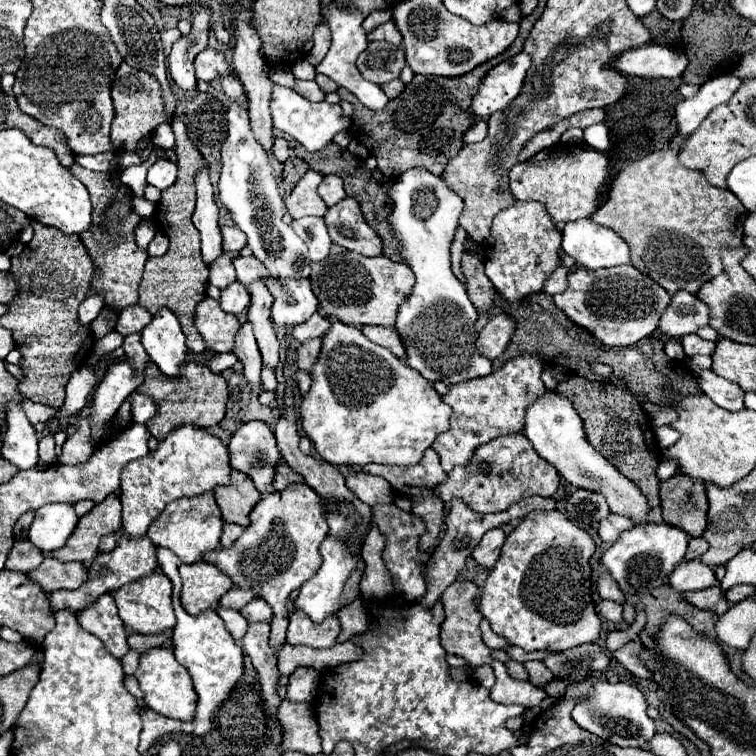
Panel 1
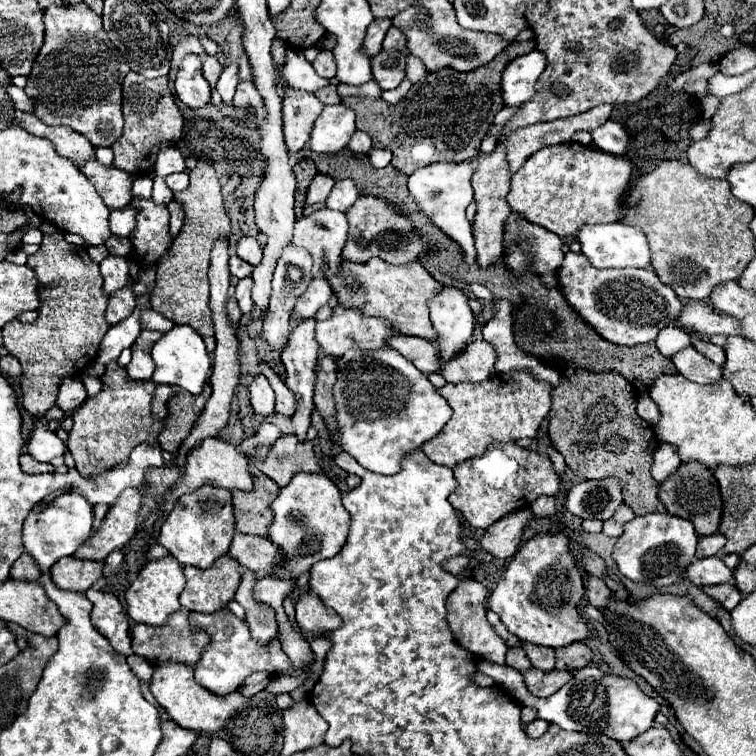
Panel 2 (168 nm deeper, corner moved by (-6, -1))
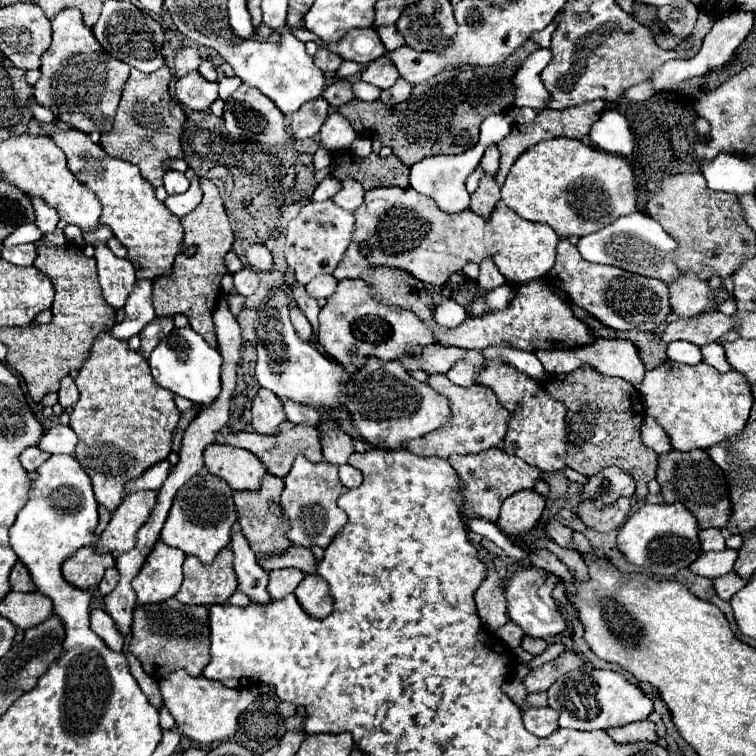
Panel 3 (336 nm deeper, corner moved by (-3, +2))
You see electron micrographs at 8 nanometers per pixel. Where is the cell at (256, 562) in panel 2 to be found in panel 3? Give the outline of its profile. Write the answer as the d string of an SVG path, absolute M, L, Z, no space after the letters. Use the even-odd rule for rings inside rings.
M292 547L290 551L286 551L284 555L272 555L268 559L262 559L260 561L262 569L264 571L274 571L274 569L284 569L284 567L296 567L304 573L316 573L316 557L312 553L312 549L308 547Z

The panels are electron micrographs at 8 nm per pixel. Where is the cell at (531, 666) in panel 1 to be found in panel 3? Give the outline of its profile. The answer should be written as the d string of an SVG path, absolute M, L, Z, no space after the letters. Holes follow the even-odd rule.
M524 635L520 647L522 647L524 651L528 651L530 655L540 655L540 653L546 649L546 641L544 641L544 639L532 639L532 637Z

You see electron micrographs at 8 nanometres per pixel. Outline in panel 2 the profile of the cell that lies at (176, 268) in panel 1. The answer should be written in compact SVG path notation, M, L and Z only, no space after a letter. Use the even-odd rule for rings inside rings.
M199 160L197 166L189 172L189 186L183 192L173 194L181 204L185 218L179 236L175 238L169 254L165 254L157 264L157 284L151 292L151 308L175 324L189 324L203 336L203 342L209 352L215 350L215 330L209 308L209 252L219 236L229 238L229 218L223 210L221 186L215 176L215 170L209 162Z

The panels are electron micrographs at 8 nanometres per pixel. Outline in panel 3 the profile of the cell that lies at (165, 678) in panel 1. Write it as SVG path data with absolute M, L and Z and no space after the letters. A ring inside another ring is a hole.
M182 669L174 671L172 675L160 681L160 693L162 693L164 705L176 719L178 731L202 745L210 745L214 741L224 741L234 737L242 711L246 711L248 705L258 697L256 687L228 689L220 681L212 681L206 677L190 677Z

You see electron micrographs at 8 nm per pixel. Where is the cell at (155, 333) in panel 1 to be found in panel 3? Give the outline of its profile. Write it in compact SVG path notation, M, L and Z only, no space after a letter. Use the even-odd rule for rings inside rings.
M190 327L174 329L168 337L160 341L160 345L150 355L150 369L154 381L170 389L174 395L180 395L196 405L208 407L220 395L220 365L222 357L218 349L212 349L196 331Z

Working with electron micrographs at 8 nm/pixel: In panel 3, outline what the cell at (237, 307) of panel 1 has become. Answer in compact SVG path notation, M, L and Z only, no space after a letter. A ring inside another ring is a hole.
M242 267L232 277L234 277L234 287L236 287L236 291L240 295L250 297L250 295L254 295L258 291L260 281L258 281L258 275L256 275L256 271L252 267Z

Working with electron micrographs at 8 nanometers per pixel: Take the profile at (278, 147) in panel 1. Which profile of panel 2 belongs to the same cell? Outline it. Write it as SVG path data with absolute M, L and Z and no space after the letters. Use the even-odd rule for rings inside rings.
M283 86L283 134L285 144L289 152L299 152L305 148L309 140L311 126L319 112L323 110L323 104L305 90L295 90L289 86Z

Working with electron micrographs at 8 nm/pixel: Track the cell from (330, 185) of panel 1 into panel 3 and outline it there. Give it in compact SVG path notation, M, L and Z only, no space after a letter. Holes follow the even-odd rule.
M348 179L348 181L342 183L342 189L332 197L332 201L346 211L354 211L364 203L364 193L366 191L358 181Z

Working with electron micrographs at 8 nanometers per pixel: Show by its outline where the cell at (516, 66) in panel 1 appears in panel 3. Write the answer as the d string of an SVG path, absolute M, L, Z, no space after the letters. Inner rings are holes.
M540 49L540 51L534 51L526 59L526 63L522 63L518 73L514 75L516 107L532 107L536 111L546 109L550 95L540 79L540 71L544 69L544 65L550 63L550 59L552 59L552 51Z

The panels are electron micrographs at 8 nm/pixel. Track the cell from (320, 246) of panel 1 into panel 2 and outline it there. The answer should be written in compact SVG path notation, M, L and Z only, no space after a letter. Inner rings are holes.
M329 208L311 212L309 216L303 216L295 222L293 242L311 252L311 256L313 256L313 276L315 278L327 278L327 276L337 272L337 266L339 266L339 260L341 260L341 250L343 250L345 240L347 240L347 228L349 226L347 226L345 214L337 212L337 210L329 210Z

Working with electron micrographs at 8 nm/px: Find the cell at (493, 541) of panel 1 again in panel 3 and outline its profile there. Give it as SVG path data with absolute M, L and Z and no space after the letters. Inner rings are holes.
M534 489L510 495L500 509L498 527L504 535L526 535L542 517L544 497Z

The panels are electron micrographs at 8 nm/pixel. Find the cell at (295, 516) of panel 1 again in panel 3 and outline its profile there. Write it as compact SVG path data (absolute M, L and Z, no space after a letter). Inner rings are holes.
M296 457L292 463L290 473L284 477L284 491L282 491L282 513L290 521L290 531L286 533L288 539L294 545L302 547L328 547L332 537L342 529L342 525L348 521L348 515L336 505L340 491L342 491L342 481L338 479L338 467L326 461L312 463L304 457Z

